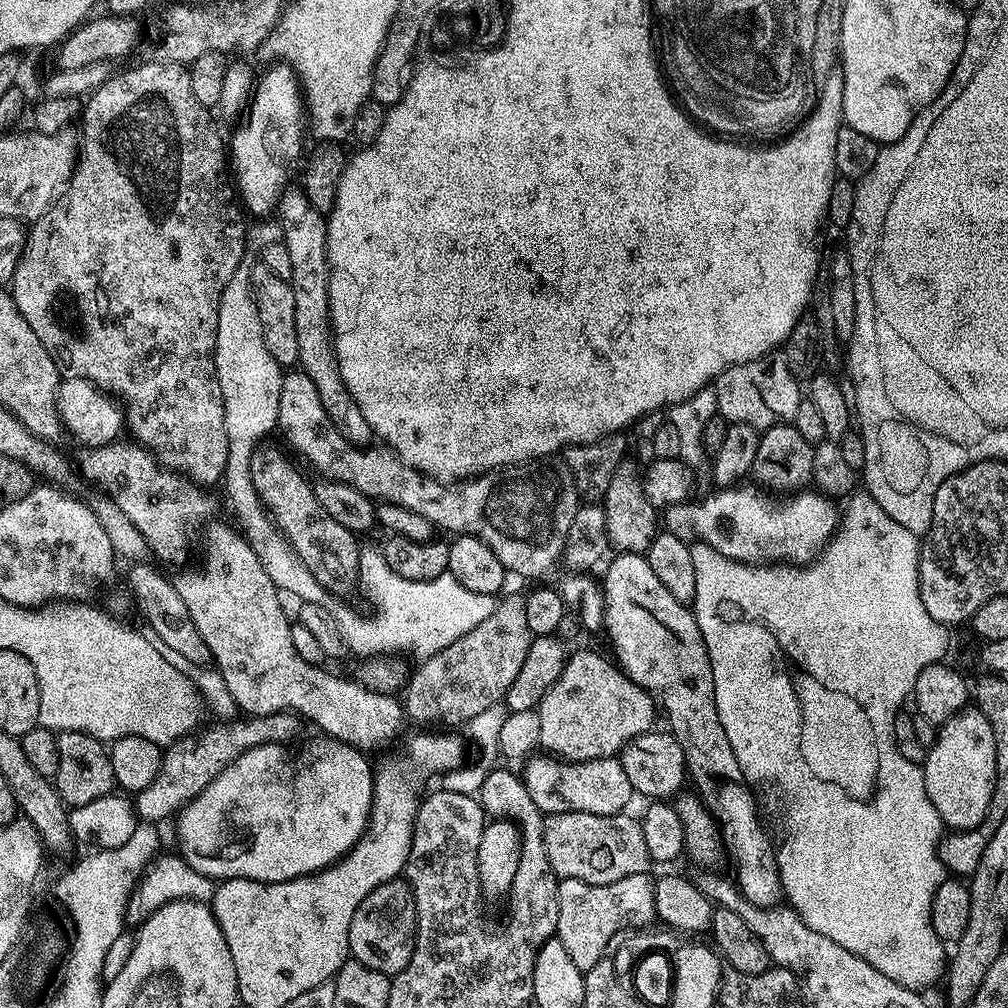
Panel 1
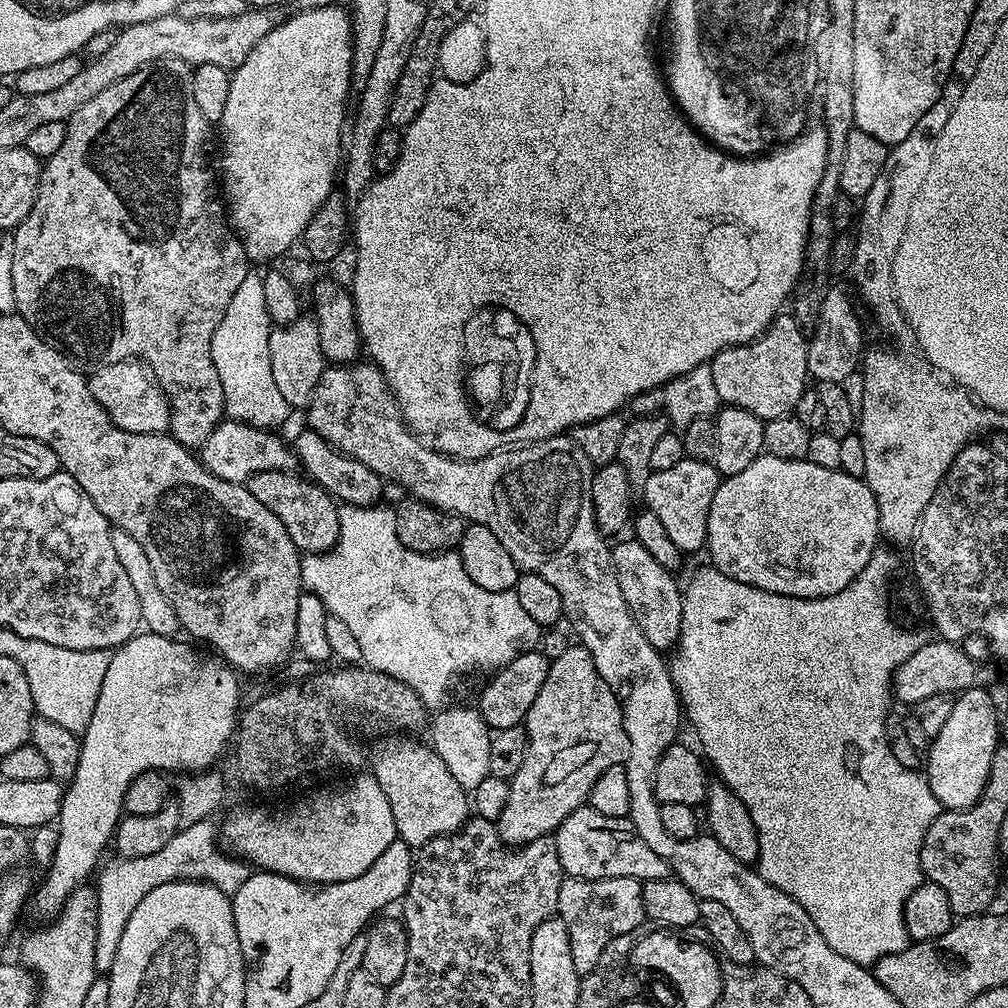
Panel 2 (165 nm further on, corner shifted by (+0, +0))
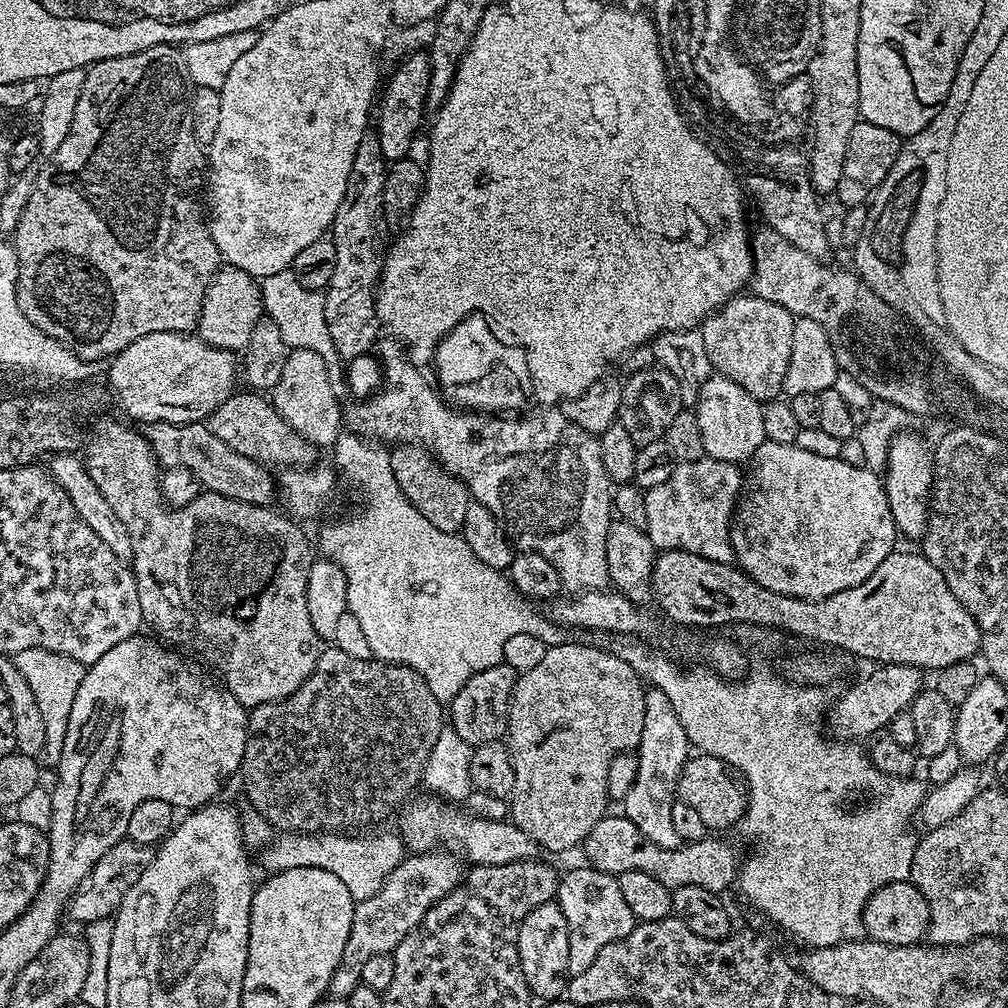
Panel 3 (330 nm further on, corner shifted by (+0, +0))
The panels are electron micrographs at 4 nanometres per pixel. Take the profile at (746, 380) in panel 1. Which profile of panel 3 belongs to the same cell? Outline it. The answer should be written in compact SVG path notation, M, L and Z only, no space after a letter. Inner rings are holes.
M737 294L717 312L704 317L698 331L706 346L706 358L719 375L738 382L746 394L767 402L777 399L784 391L786 366L790 366L790 346L794 346L794 326L797 317L766 298Z

